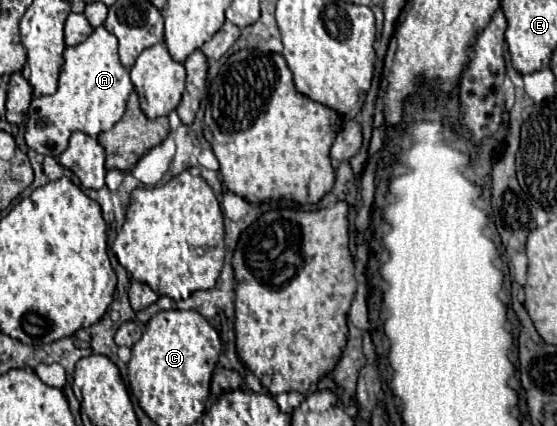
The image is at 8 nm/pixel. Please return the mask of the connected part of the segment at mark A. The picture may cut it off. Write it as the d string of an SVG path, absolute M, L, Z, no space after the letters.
M99 26L85 42L65 48L65 64L59 76L57 92L31 100L25 132L25 142L31 150L57 158L67 148L71 132L79 130L97 138L101 132L107 132L117 124L125 112L127 98L133 92L129 70L121 66L117 46L117 38Z

